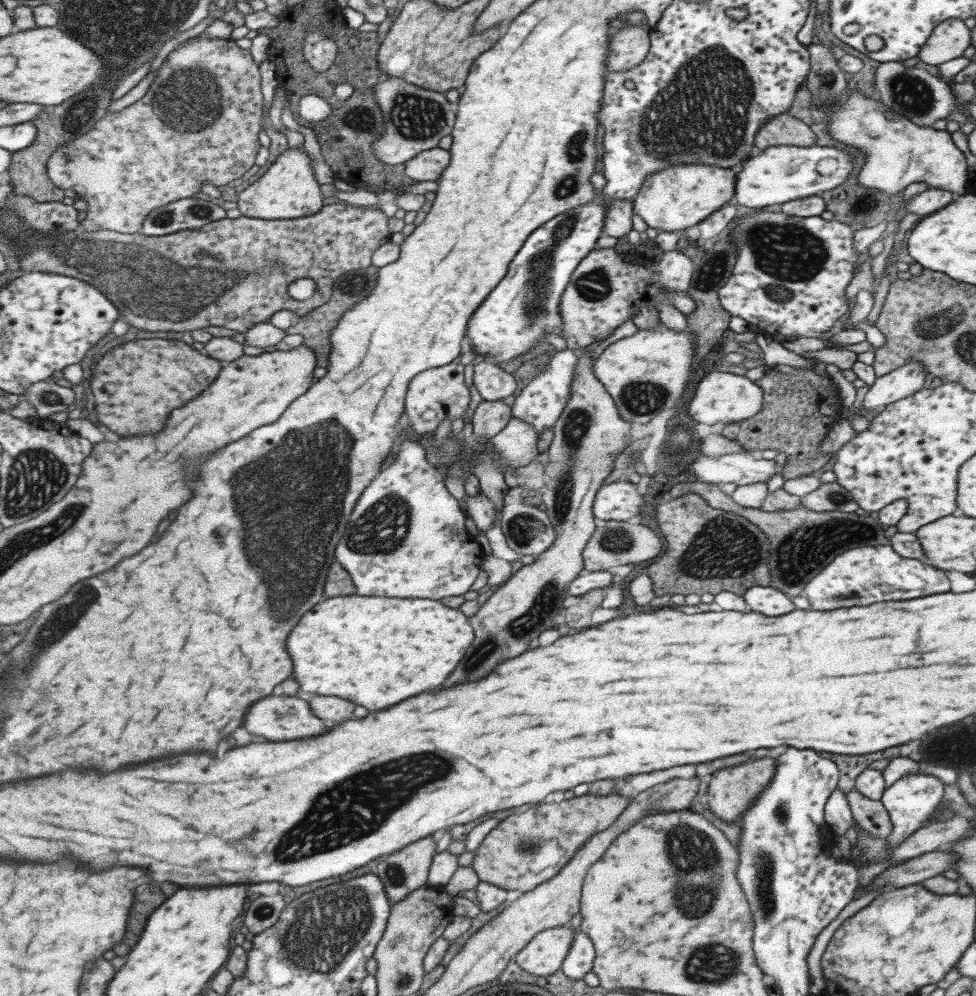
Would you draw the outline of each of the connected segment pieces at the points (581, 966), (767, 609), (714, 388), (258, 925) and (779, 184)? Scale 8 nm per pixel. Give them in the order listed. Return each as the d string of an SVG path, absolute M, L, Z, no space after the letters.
M574 929L573 941L567 951L567 956L561 963L561 972L573 980L582 980L591 971L594 959L594 949L586 934Z
M753 586L742 597L753 612L760 612L767 616L781 616L781 614L793 610L791 598L769 586L765 586L765 588Z
M722 369L711 371L699 380L695 393L689 402L689 416L701 424L715 426L715 424L733 424L753 416L763 402L763 395L759 385L743 375L735 375Z
M280 894L259 896L253 902L249 902L243 914L243 922L245 928L248 928L249 936L254 936L273 926L284 908L285 901Z
M807 145L771 146L755 151L744 160L743 169L736 174L733 200L747 208L772 209L791 200L825 193L845 183L859 164L860 156L847 147Z

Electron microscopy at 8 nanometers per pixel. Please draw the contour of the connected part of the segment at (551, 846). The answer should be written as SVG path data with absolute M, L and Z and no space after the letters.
M611 791L607 796L577 796L563 800L559 804L541 804L530 808L522 808L517 814L504 818L489 833L485 835L471 861L471 868L475 871L479 881L483 881L503 890L519 890L522 893L533 890L538 884L555 876L582 844L598 832L605 830L615 822L627 807L628 800L619 793Z

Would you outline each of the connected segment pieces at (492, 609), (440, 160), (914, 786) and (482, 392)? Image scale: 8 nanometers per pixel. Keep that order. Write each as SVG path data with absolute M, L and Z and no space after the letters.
M584 347L575 350L576 363L570 382L570 393L561 414L552 426L552 441L548 450L543 454L543 476L547 478L541 488L541 502L545 506L549 522L555 531L555 540L541 554L535 556L534 561L522 565L503 584L500 584L493 594L485 600L478 611L468 617L474 639L471 648L467 648L463 660L459 662L463 668L463 676L457 668L451 676L441 684L443 688L471 682L477 678L487 676L499 662L519 656L527 650L529 642L543 630L551 628L553 622L559 621L563 600L566 596L567 585L583 573L582 550L594 529L594 516L592 515L592 502L596 490L603 484L603 479L611 472L615 456L619 454L631 440L629 440L629 423L619 418L613 399L607 394L604 386L595 378L592 371L594 359L593 352L584 351Z
M435 147L429 150L422 150L413 158L404 163L404 175L410 178L410 181L416 181L417 184L427 181L436 181L443 169L448 165L450 154L448 150Z
M932 774L905 775L885 787L880 797L880 802L885 808L890 823L892 824L891 832L886 836L888 846L895 846L902 840L905 840L912 832L923 826L923 822L931 815L943 796L943 786L941 780L935 778Z
M484 360L474 364L472 369L472 384L483 401L501 401L505 396L513 394L515 390L513 376L493 362Z

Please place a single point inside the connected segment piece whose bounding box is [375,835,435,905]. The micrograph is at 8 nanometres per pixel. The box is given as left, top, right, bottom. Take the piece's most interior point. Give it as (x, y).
(402, 871)

